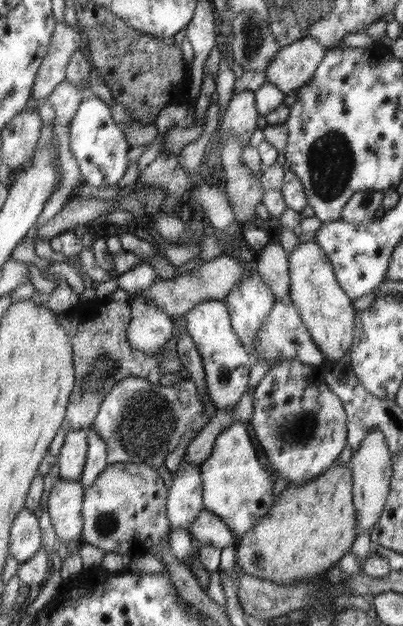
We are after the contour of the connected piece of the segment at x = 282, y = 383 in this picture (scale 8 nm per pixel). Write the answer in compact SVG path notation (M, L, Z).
M291 358L273 363L253 392L252 419L248 423L274 474L288 480L288 485L304 484L324 473L335 463L348 442L348 415L344 403L323 378L322 370L309 369Z

